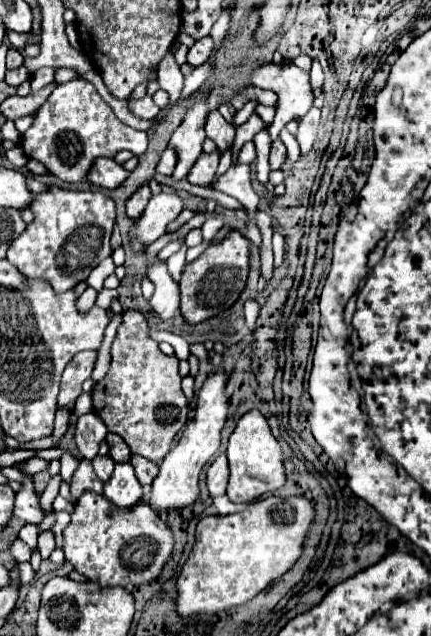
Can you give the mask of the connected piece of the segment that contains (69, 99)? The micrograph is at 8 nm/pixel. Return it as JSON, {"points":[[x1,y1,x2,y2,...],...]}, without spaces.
{"points":[[71,79,57,85,49,99,39,107,35,123,21,137,21,147,27,157,45,163,45,167,61,181,77,183,85,181,95,157,113,157,123,149,141,155,147,149,147,135,145,131,121,123,89,81]]}

